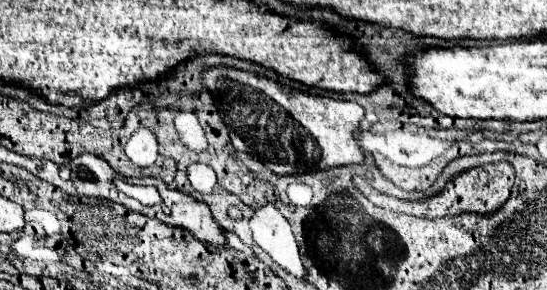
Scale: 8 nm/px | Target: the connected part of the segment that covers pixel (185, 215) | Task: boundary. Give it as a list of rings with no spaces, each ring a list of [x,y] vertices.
[[[138,177],[138,179],[126,179],[126,181],[130,185],[154,185],[158,189],[164,203],[154,205],[154,219],[158,219],[166,225],[172,225],[172,227],[186,229],[200,241],[206,241],[206,243],[212,243],[218,247],[226,245],[226,241],[222,237],[222,229],[210,215],[208,205],[196,201],[194,197],[190,197],[178,189],[170,189],[158,177]]]

